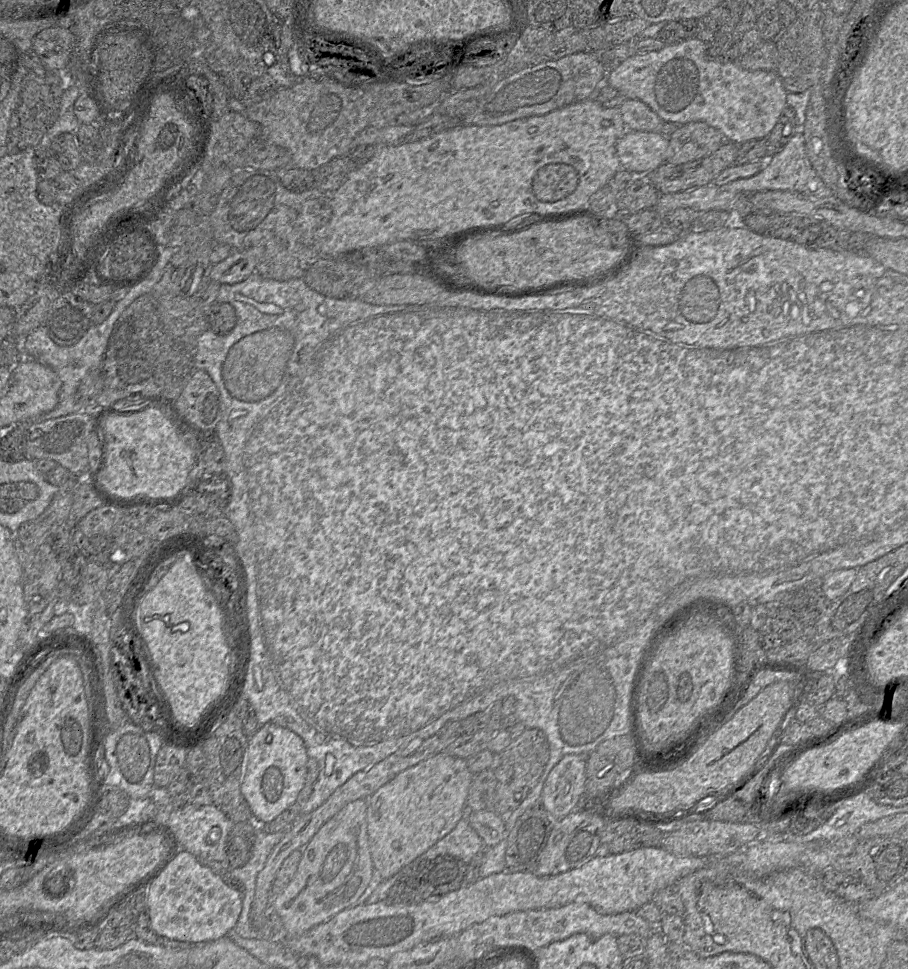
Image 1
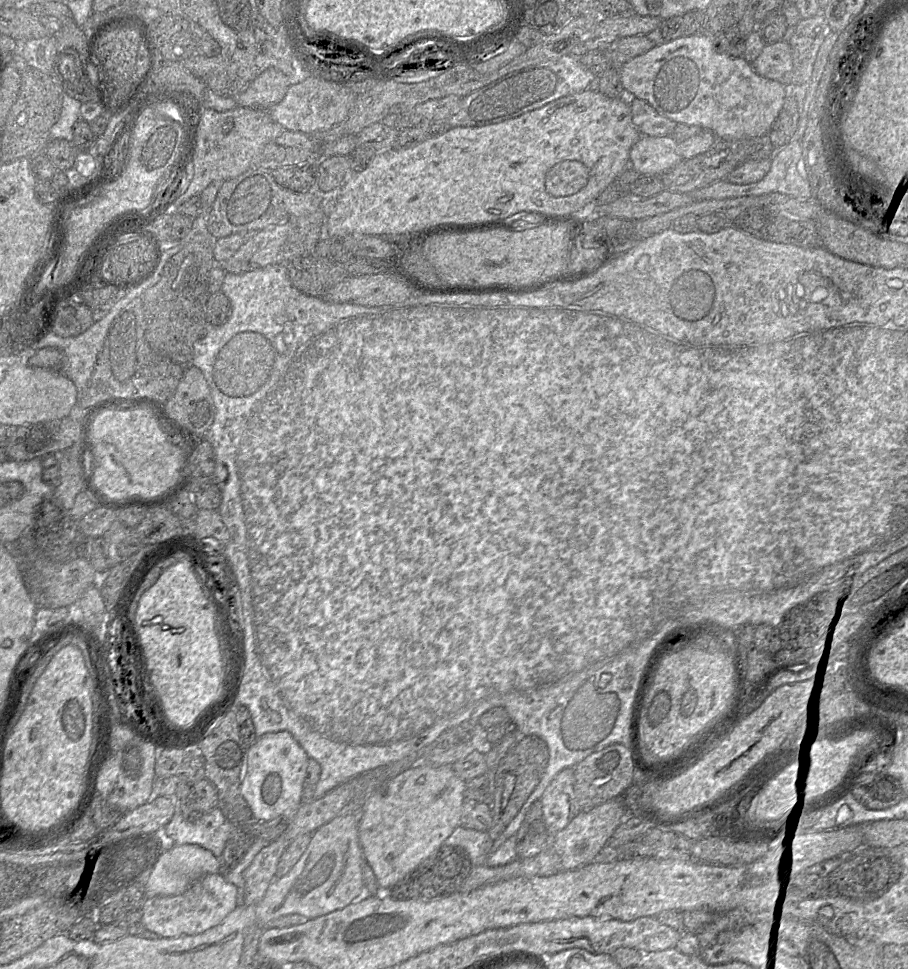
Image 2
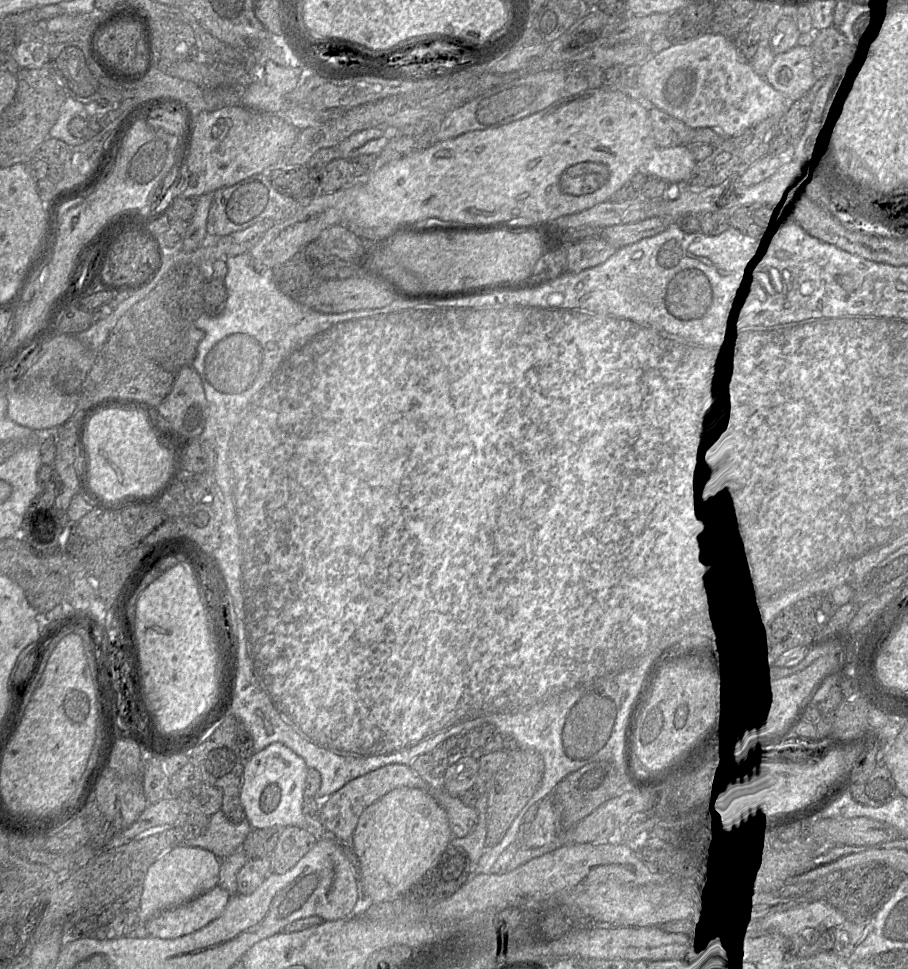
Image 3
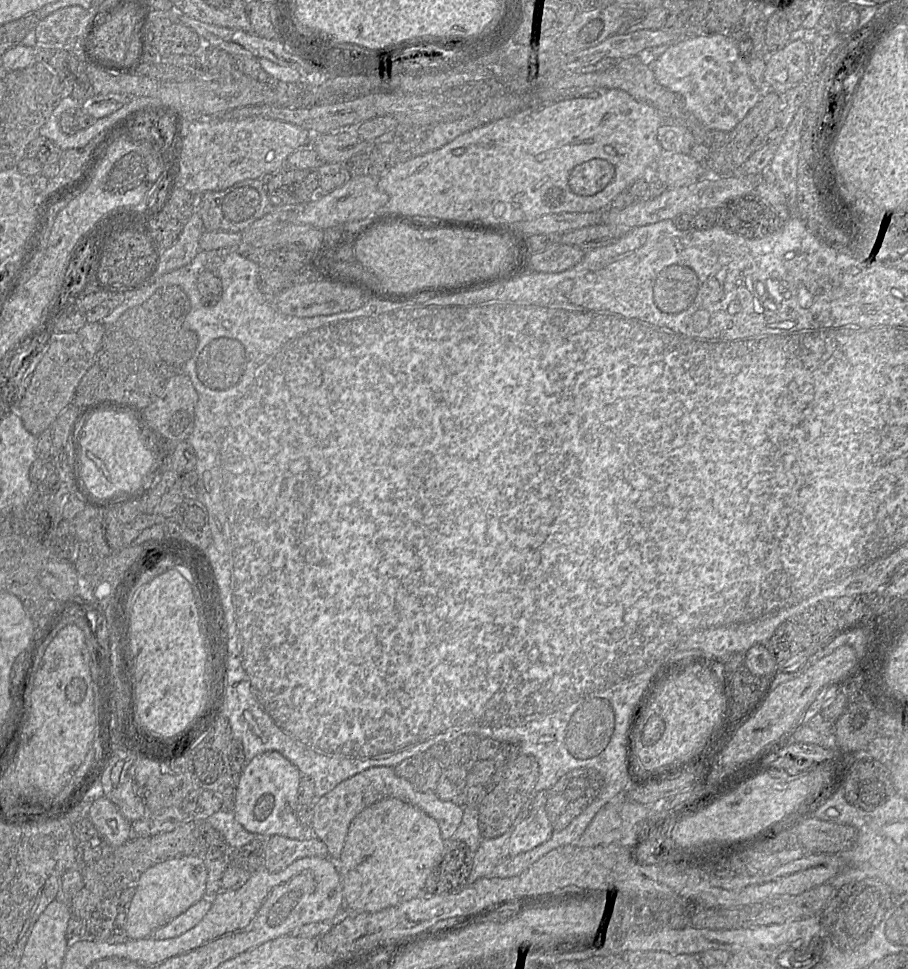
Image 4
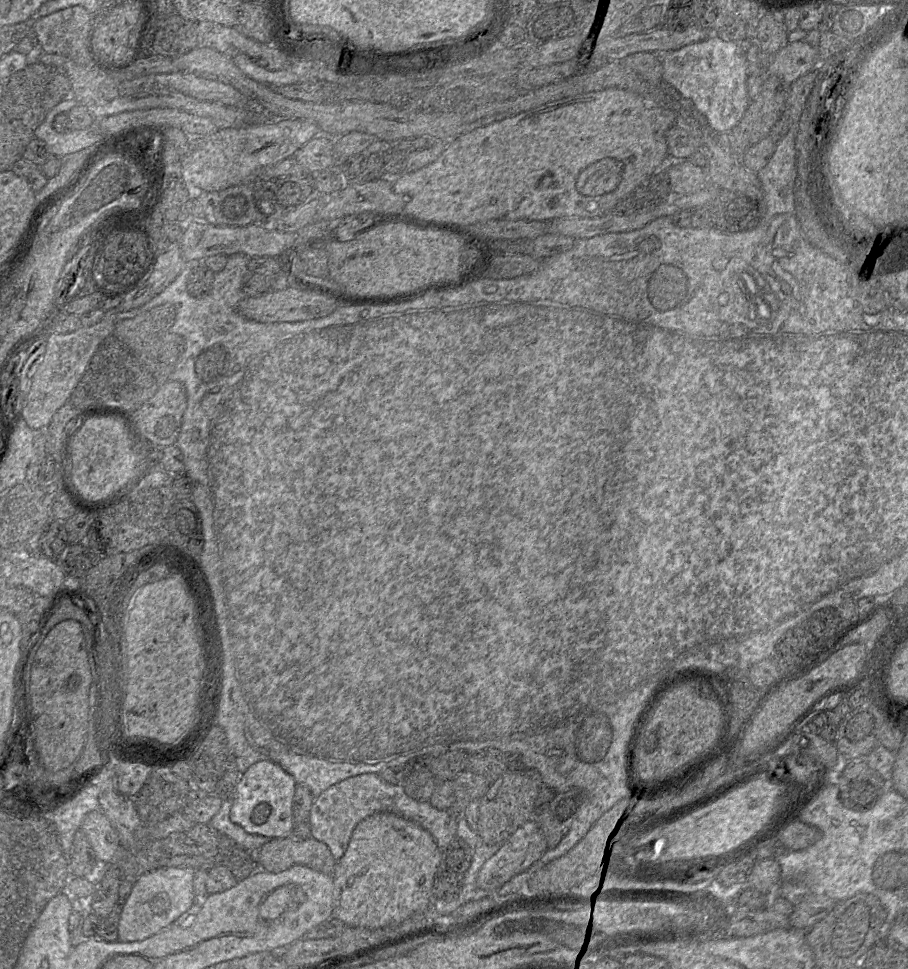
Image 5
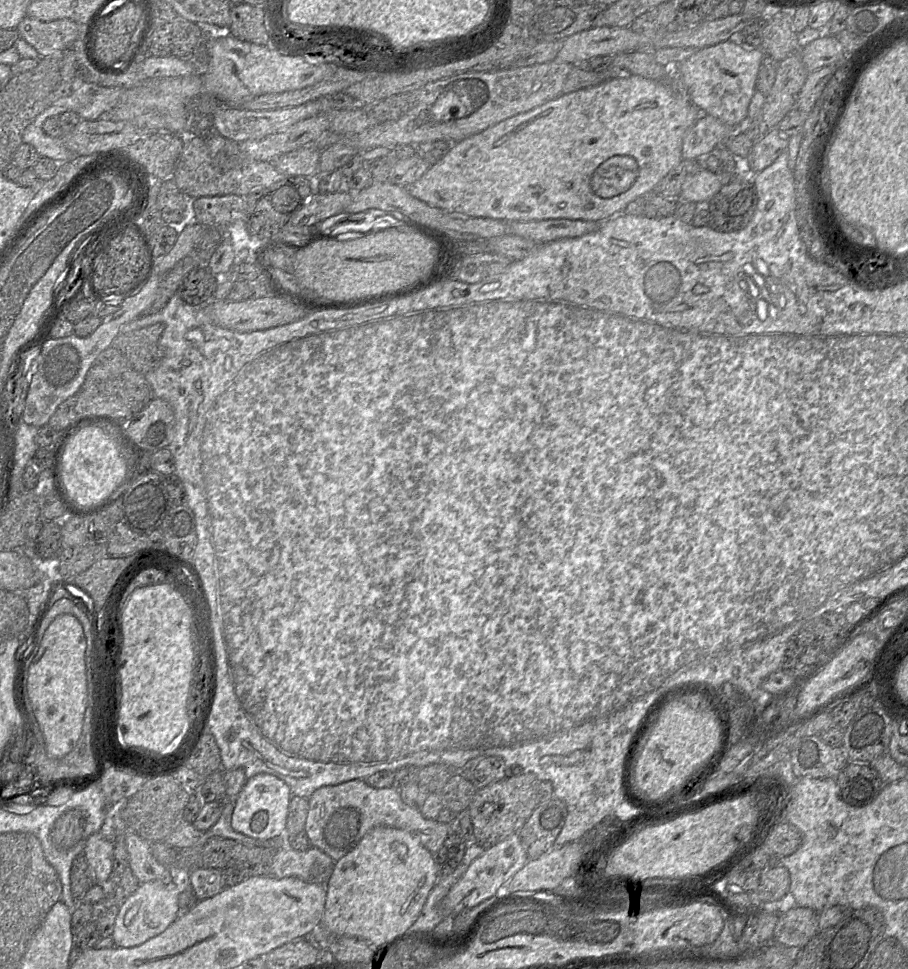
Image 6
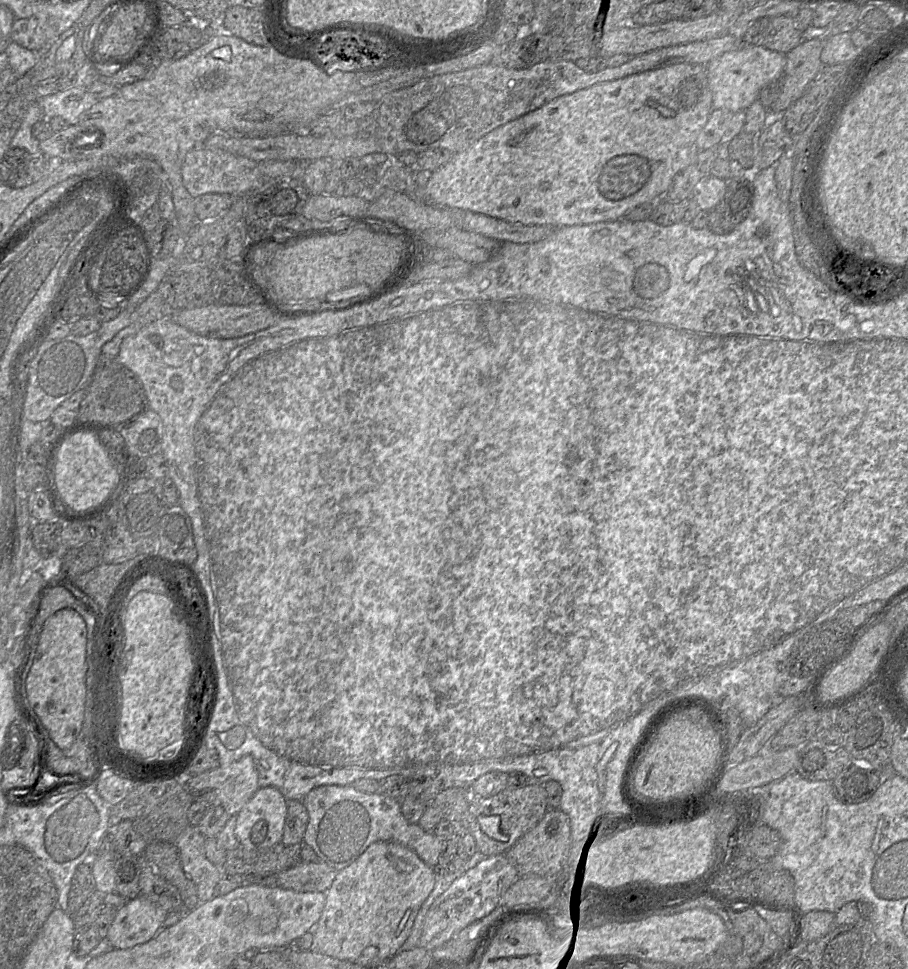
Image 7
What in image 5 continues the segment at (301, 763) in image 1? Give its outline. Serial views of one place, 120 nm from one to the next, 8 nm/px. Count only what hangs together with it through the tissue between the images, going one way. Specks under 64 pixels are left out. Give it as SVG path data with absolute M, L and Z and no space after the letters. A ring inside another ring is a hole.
M270 760L252 764L241 774L232 794L230 820L250 834L259 834L267 838L292 837L296 785L292 775Z

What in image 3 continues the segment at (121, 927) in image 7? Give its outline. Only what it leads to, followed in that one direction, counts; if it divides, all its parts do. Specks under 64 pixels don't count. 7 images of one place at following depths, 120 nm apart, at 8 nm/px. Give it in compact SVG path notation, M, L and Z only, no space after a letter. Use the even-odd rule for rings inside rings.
M177 845L157 858L142 878L142 894L137 909L142 922L159 912L180 906L204 894L217 885L220 859L201 847Z

